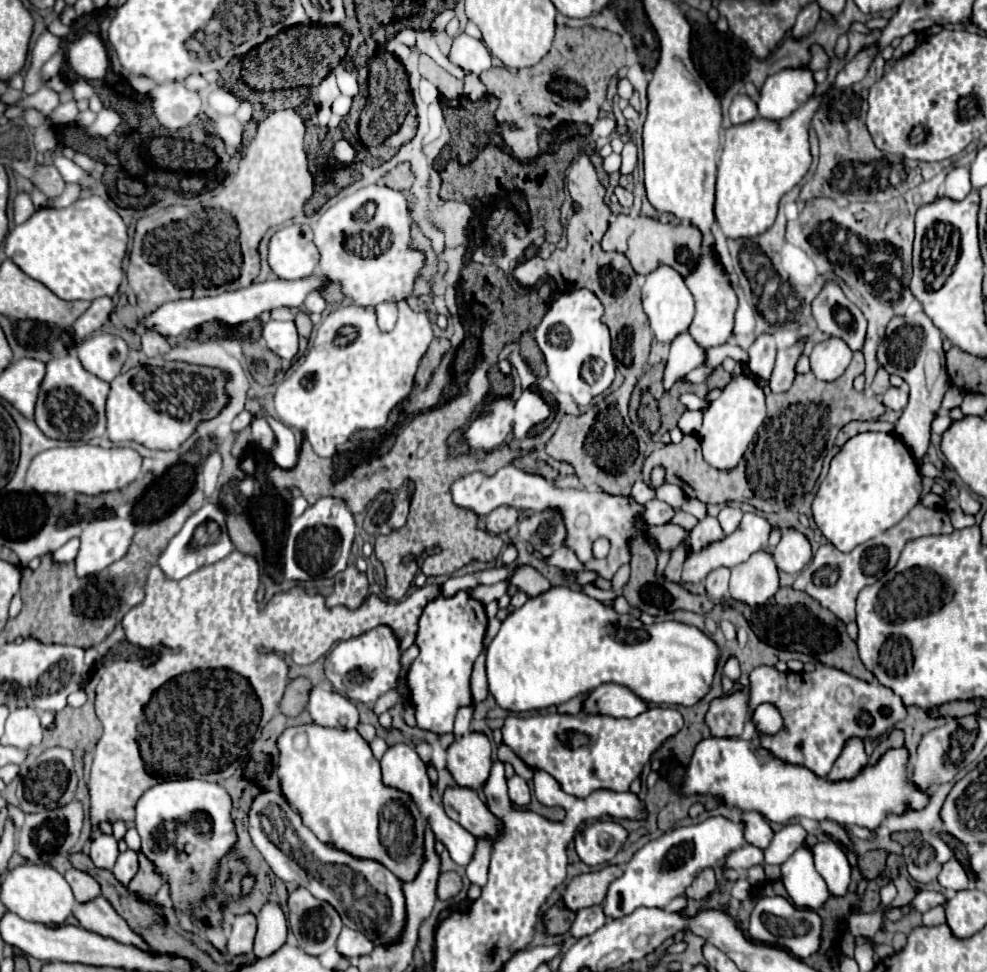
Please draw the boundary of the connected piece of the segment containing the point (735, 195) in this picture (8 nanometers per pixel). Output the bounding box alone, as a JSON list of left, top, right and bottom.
[714,98,820,238]

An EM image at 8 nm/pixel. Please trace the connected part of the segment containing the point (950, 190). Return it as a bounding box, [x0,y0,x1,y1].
[944,168,970,202]

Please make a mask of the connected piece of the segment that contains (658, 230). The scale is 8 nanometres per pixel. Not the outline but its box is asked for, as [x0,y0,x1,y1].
[602,214,702,278]

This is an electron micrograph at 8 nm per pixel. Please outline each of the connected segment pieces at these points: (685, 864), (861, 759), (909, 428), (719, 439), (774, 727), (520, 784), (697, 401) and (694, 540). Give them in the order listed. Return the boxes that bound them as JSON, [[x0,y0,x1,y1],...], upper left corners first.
[[602,816,744,920],[828,738,868,782],[878,312,950,460],[698,374,766,470],[750,704,784,734],[508,774,530,808],[680,393,708,412],[690,516,724,550]]

